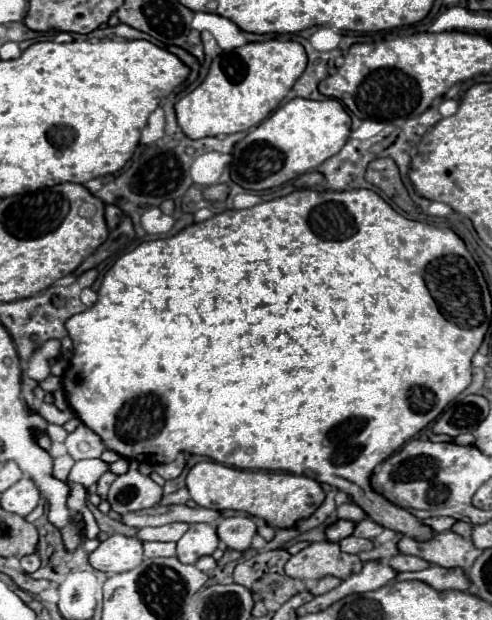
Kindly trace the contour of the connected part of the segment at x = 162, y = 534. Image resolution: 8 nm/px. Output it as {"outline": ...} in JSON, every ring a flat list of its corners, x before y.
{"outline":[[168,523,162,527,142,527,138,531,140,541,178,541,186,531,188,523]]}

